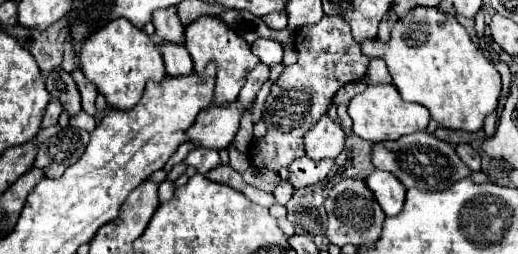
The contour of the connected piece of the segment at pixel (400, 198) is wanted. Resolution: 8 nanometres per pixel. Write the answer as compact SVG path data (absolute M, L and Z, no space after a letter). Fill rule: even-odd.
M376 169L364 179L364 183L374 193L376 201L380 203L386 215L398 215L402 211L406 199L406 187L392 173Z

